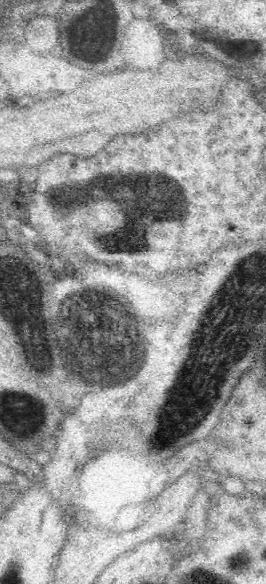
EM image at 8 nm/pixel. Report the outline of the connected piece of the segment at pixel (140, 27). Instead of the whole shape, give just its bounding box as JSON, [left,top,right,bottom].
[121,20,165,66]

